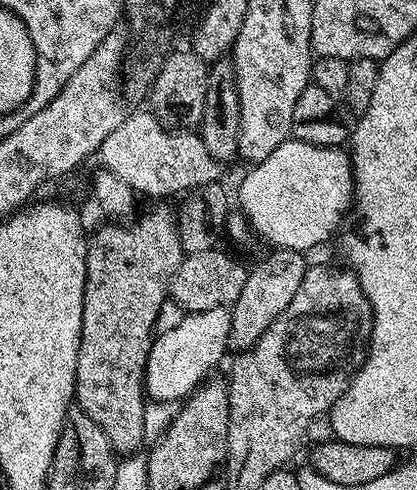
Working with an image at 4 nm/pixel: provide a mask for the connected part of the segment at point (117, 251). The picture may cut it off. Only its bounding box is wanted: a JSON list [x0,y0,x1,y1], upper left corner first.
[74,208,184,454]

